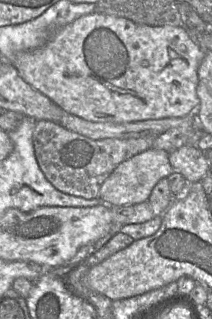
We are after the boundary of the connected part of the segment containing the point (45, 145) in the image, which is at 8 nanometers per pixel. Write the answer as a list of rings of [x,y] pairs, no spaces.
[[[38,120],[33,132],[33,147],[37,163],[46,179],[66,194],[95,199],[100,187],[114,169],[123,161],[152,148],[157,136],[141,138],[93,140],[67,130],[59,123]]]

